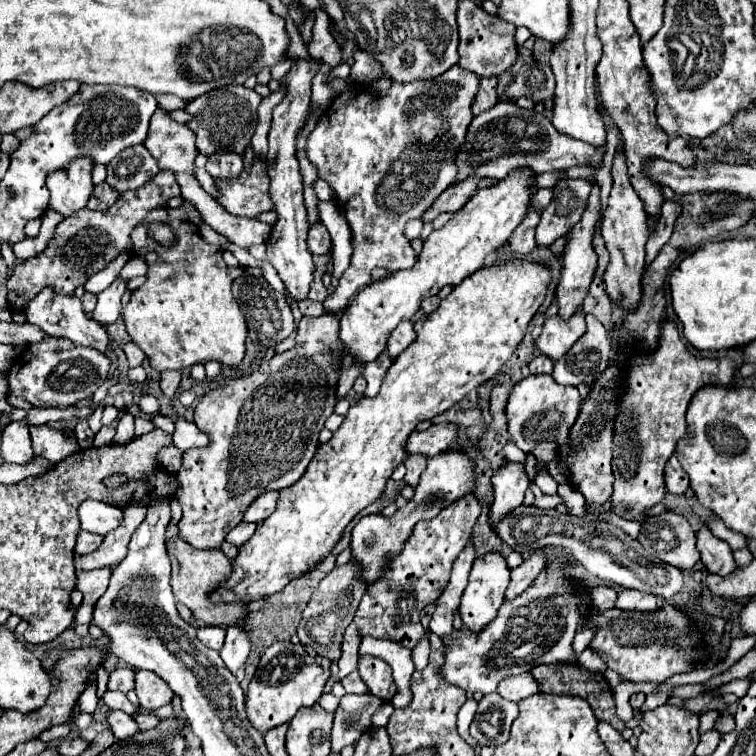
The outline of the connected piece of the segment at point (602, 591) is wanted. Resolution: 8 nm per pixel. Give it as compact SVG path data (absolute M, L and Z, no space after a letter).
M604 586L604 588L594 588L590 590L590 596L592 596L592 604L600 610L606 610L606 608L612 608L618 594L612 586Z

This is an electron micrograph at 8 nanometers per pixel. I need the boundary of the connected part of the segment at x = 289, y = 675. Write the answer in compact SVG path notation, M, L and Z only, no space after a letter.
M274 642L262 654L258 670L248 686L246 712L250 722L262 734L270 728L290 722L300 708L318 702L330 676L330 668L316 664L314 658L306 654L304 646L292 646L292 642Z

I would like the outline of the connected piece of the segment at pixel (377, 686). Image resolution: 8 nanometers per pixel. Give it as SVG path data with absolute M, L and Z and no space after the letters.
M364 656L358 662L358 672L360 672L362 680L366 682L370 694L380 696L386 702L392 700L392 696L396 694L396 688L394 688L390 664L386 664L380 658L374 658L374 656Z

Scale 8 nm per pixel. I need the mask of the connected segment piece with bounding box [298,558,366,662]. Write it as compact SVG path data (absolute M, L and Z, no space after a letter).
M352 558L346 564L336 566L320 582L318 590L314 590L308 606L302 612L302 620L298 626L300 642L314 648L320 656L326 656L332 662L336 662L340 658L340 644L344 630L350 626L364 592L366 592L366 580L362 580L362 564L358 564L358 560Z

